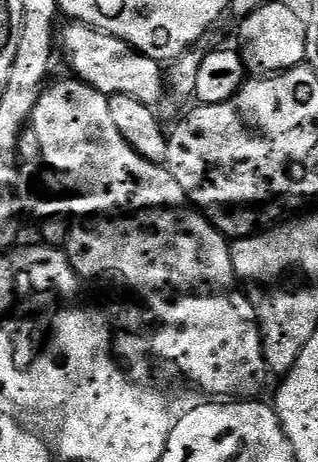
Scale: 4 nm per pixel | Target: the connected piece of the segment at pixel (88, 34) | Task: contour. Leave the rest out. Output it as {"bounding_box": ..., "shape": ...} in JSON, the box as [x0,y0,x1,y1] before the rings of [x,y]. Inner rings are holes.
{"bounding_box":[63,21,166,105],"shape":[[[75,21],[63,28],[64,55],[72,66],[71,74],[82,83],[89,83],[106,96],[125,95],[149,105],[156,105],[166,95],[166,75],[161,64],[155,59],[135,51],[128,43],[118,37],[107,35],[104,31],[94,31],[84,23]]]}

